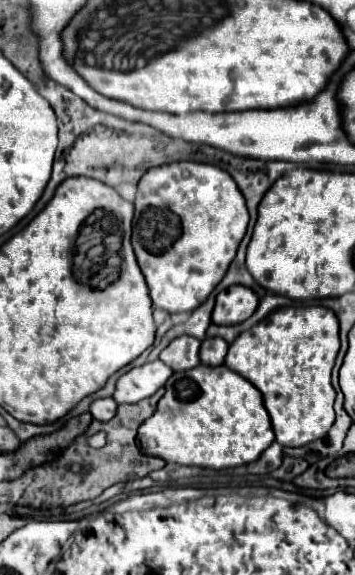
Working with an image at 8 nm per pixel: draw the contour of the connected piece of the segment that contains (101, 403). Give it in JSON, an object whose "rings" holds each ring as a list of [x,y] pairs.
{"rings":[[[104,398],[104,400],[96,400],[92,402],[90,406],[90,414],[96,418],[96,420],[102,420],[102,422],[108,422],[114,418],[118,410],[118,404],[114,402],[114,398]]]}

